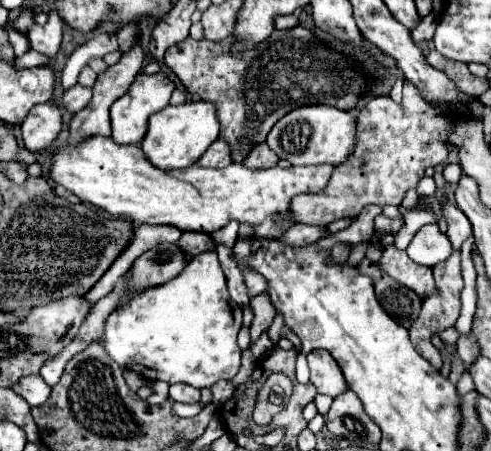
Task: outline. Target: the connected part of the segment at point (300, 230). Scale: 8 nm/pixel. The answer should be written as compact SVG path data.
M295 224L291 226L281 238L275 238L277 242L285 242L291 246L305 246L305 244L313 244L317 242L321 236L325 236L327 232L321 232L319 226L307 226L307 224Z

